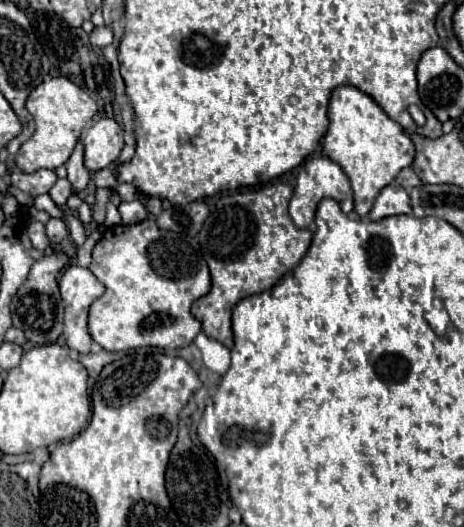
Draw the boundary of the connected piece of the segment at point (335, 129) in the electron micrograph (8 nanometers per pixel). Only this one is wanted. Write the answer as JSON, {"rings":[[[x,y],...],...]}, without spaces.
{"rings":[[[351,85],[333,89],[327,115],[329,127],[323,137],[323,151],[349,177],[355,195],[355,211],[363,219],[371,211],[379,191],[385,185],[391,185],[397,173],[413,163],[413,141],[403,133],[403,127],[389,119],[387,113],[367,93]]]}

